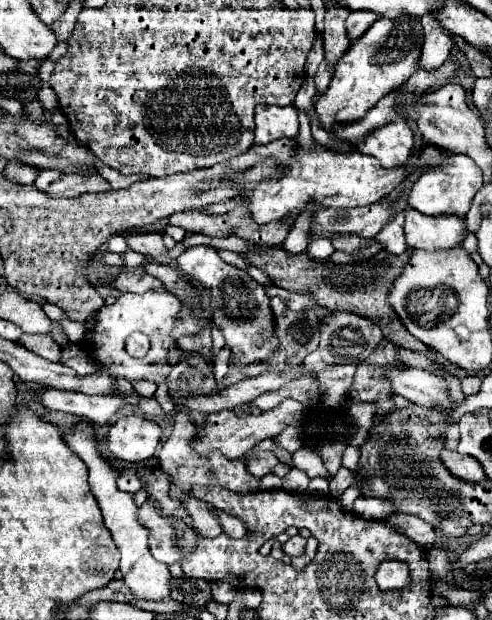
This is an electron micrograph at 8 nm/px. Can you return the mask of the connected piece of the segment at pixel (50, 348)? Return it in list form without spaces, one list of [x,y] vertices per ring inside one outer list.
[[[22,333],[20,339],[16,339],[16,343],[26,347],[26,349],[30,349],[32,353],[48,359],[48,361],[58,363],[58,359],[60,359],[60,351],[62,349],[48,335],[26,335],[26,333]]]

